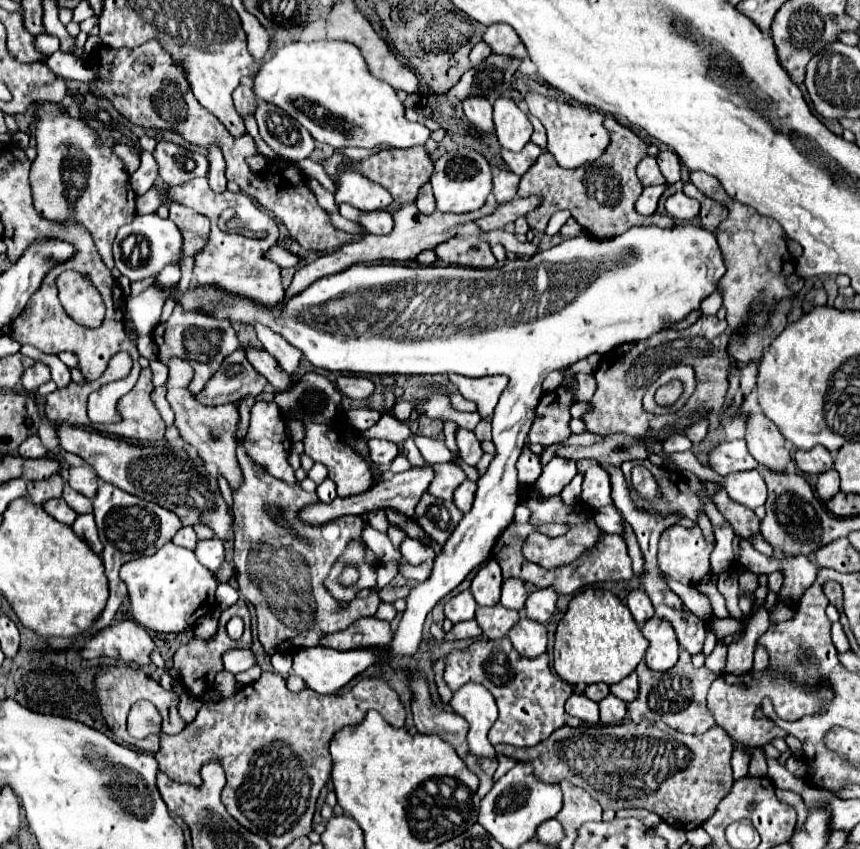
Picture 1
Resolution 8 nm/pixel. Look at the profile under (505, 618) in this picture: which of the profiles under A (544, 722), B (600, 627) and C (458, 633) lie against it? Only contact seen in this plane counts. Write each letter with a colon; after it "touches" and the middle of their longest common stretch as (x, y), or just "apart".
A: touches (496, 639)
B: apart
C: touches (479, 625)

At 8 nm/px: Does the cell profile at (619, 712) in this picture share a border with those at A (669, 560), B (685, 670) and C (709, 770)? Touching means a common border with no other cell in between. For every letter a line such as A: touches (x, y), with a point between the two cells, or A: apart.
A: apart
B: touches (626, 712)
C: touches (613, 724)

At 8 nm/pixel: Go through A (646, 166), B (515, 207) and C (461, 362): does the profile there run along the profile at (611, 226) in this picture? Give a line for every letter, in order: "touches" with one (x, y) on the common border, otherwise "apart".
A: touches (636, 170)
B: touches (536, 206)
C: touches (627, 230)

